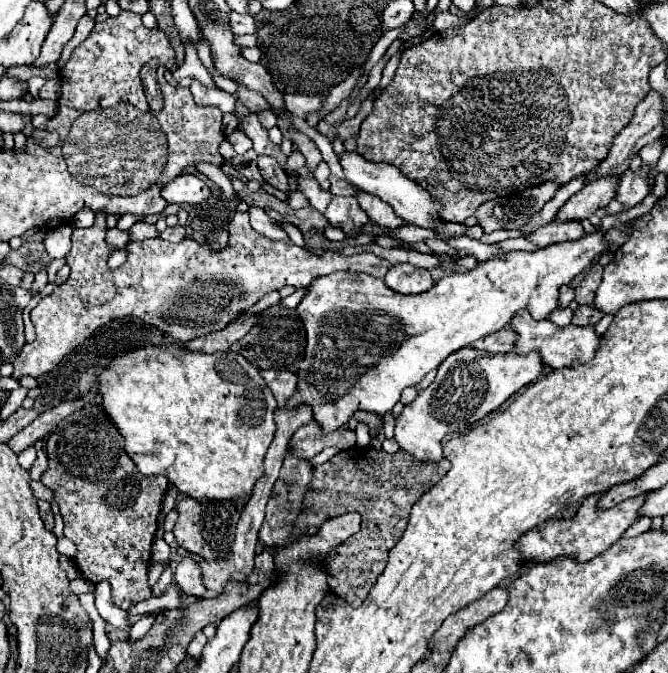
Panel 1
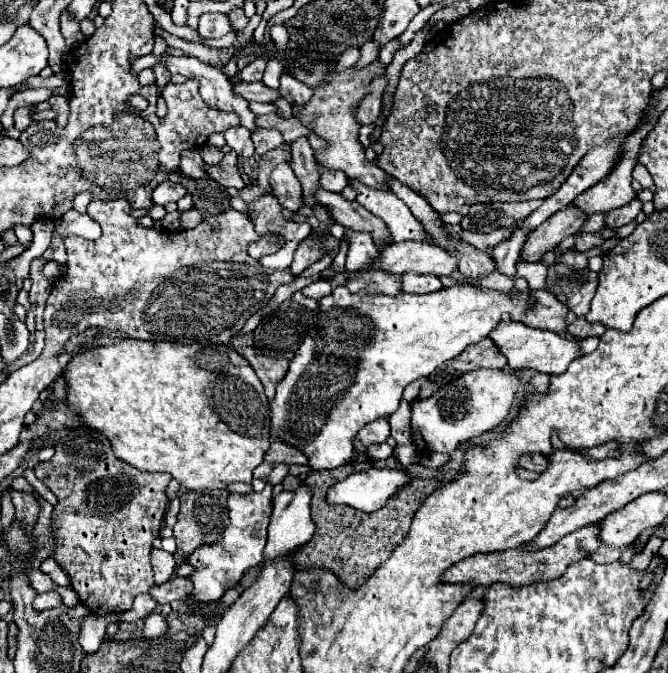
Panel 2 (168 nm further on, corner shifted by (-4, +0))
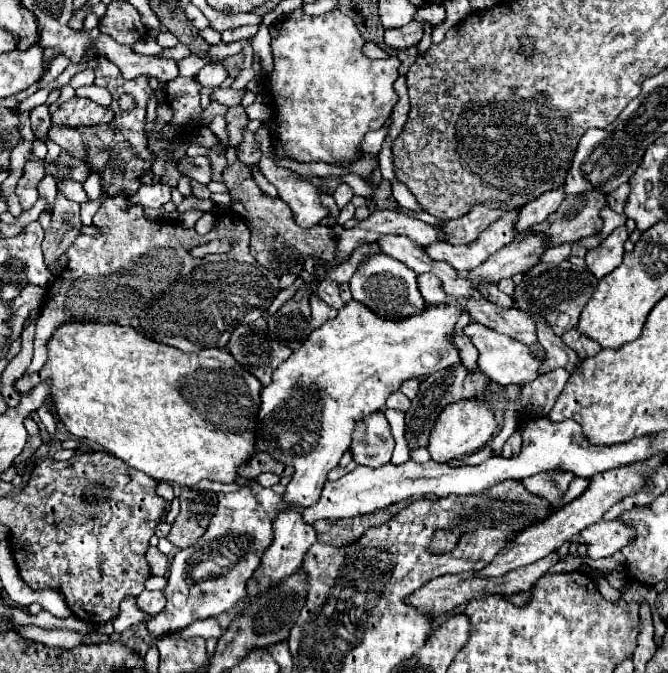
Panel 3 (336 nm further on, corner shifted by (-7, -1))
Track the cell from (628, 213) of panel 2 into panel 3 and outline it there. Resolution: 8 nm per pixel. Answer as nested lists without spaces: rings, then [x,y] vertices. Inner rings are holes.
[[[626,225],[616,227],[598,247],[590,249],[586,253],[586,263],[588,269],[600,279],[604,275],[608,275],[610,271],[614,271],[620,263],[622,263],[622,255],[624,255],[624,241],[628,239],[628,231]]]

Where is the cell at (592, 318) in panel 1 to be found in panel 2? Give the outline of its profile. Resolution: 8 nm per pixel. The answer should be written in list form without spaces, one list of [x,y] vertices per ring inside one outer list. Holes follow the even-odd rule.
[[[575,318],[569,326],[567,326],[567,332],[571,336],[577,336],[577,338],[587,338],[587,336],[601,336],[605,332],[605,326],[603,324],[595,324],[595,322],[587,322],[585,318]]]

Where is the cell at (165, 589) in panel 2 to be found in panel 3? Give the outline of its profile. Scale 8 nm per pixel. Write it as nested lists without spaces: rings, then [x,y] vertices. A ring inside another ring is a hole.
[[[144,591],[136,597],[136,601],[142,611],[146,611],[148,615],[156,615],[166,605],[166,593],[164,591]]]

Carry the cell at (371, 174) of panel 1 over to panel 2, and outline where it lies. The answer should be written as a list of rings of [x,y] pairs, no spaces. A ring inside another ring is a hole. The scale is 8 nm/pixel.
[[[375,60],[369,66],[355,70],[355,68],[345,68],[341,72],[335,70],[335,64],[329,62],[317,62],[313,64],[309,70],[303,68],[291,68],[289,70],[293,78],[297,78],[299,82],[307,84],[309,88],[313,88],[313,96],[311,100],[299,110],[299,122],[309,128],[313,134],[317,134],[319,138],[323,138],[327,142],[325,150],[317,150],[315,158],[323,168],[335,168],[345,172],[349,178],[357,178],[359,182],[363,182],[369,188],[379,188],[379,190],[389,190],[387,186],[387,174],[377,168],[375,164],[365,160],[365,150],[359,142],[359,128],[361,124],[357,122],[355,114],[357,114],[357,106],[361,104],[361,100],[371,94],[371,82],[377,76],[385,74],[385,66]]]

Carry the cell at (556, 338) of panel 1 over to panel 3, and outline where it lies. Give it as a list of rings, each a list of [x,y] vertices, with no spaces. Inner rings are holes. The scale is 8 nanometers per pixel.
[[[470,323],[468,327],[464,327],[464,333],[470,337],[470,341],[474,343],[474,347],[480,353],[478,367],[482,371],[486,371],[486,375],[492,381],[496,381],[500,385],[512,385],[512,383],[524,383],[524,381],[532,381],[532,379],[540,377],[538,369],[544,363],[544,359],[540,355],[534,355],[532,349],[528,345],[524,345],[522,341],[506,337],[482,323]]]

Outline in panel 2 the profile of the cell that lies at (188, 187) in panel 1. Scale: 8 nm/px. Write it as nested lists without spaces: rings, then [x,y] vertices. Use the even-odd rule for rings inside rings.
[[[161,182],[153,192],[151,192],[151,200],[153,204],[161,204],[165,206],[167,202],[177,202],[181,196],[185,196],[187,190],[181,186],[181,184],[175,184],[175,182]]]

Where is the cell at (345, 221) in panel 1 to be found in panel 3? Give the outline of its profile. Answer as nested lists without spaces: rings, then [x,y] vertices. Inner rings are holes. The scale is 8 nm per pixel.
[[[376,253],[362,261],[350,279],[352,297],[382,317],[406,317],[424,309],[424,299],[416,287],[416,273],[386,253]]]

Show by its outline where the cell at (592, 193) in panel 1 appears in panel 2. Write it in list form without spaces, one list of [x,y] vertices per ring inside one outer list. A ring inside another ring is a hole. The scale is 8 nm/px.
[[[563,208],[555,212],[541,228],[529,232],[529,240],[525,240],[525,248],[521,248],[521,262],[539,262],[545,252],[553,250],[563,238],[579,232],[587,218],[577,212],[577,208]]]

